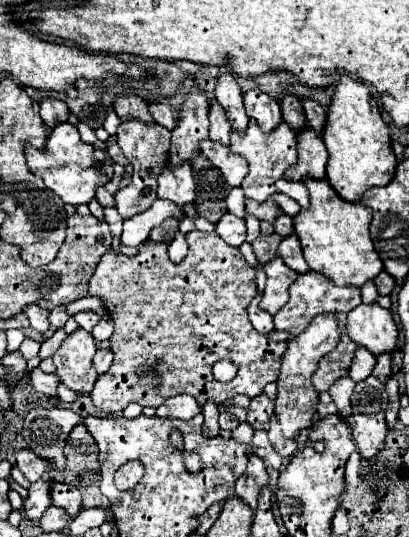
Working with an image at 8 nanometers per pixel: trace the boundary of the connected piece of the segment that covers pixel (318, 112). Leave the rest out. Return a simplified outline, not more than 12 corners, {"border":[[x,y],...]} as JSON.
{"border":[[302,98],[310,128],[324,128],[326,110],[312,98]]}

